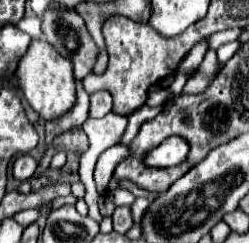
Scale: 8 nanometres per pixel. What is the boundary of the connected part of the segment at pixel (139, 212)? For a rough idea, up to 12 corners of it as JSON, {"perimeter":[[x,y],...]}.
{"perimeter":[[136,198],[130,206],[134,224],[140,224],[148,204],[146,198]]}

